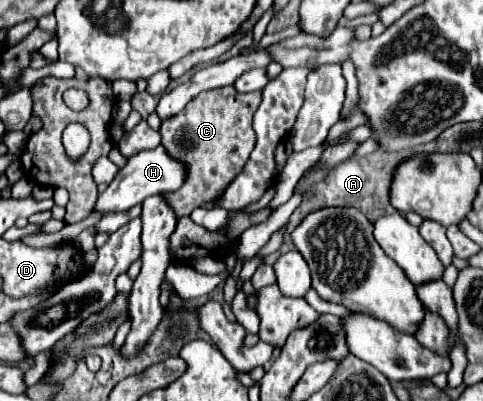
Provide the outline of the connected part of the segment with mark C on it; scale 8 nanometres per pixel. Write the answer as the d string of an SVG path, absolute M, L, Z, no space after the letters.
M221 87L219 91L205 91L203 95L197 95L197 99L183 109L183 113L175 115L175 119L167 119L167 123L161 123L161 145L171 157L183 161L187 169L181 189L163 193L165 201L175 207L177 217L187 217L203 203L215 201L241 173L255 147L255 131L251 121L259 103L261 91L239 93L235 87Z

